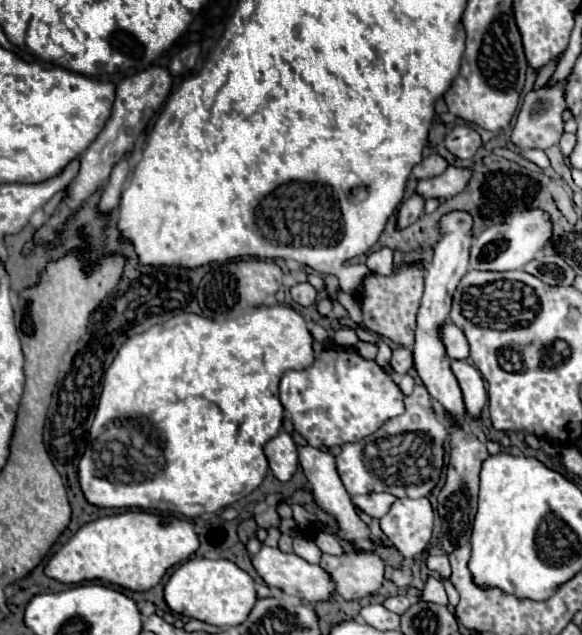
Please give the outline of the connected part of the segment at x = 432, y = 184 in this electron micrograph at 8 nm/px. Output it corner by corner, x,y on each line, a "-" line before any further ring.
448,167
442,175
432,177
432,179
424,179
418,181
416,191
422,199
450,199
456,193
460,193
462,189
466,189
470,181
470,171
468,169
458,169
458,167

